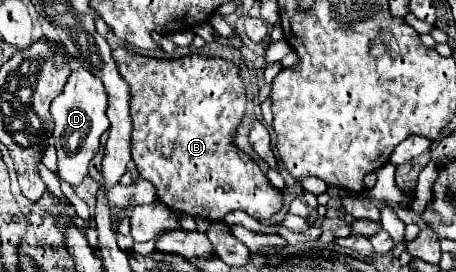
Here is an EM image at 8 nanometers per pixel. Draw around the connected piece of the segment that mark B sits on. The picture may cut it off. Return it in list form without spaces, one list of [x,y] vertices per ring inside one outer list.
[[[116,49],[112,57],[122,79],[130,85],[132,117],[132,161],[140,177],[156,187],[156,195],[172,211],[210,221],[222,221],[226,213],[242,209],[254,219],[270,219],[282,207],[282,197],[260,167],[234,143],[240,119],[246,109],[246,91],[238,77],[238,67],[220,57],[186,55],[180,59],[152,59],[130,49]]]

